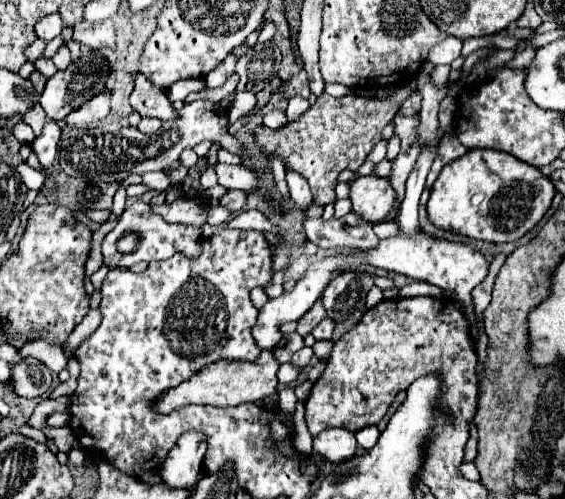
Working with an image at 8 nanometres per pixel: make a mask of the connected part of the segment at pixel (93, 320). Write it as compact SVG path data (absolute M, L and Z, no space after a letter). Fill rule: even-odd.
M91 310L83 320L81 320L81 324L69 334L69 354L71 352L75 352L75 348L77 348L77 344L81 344L81 340L83 338L87 338L97 326L99 326L99 322L101 322L101 314L99 314L99 310Z

